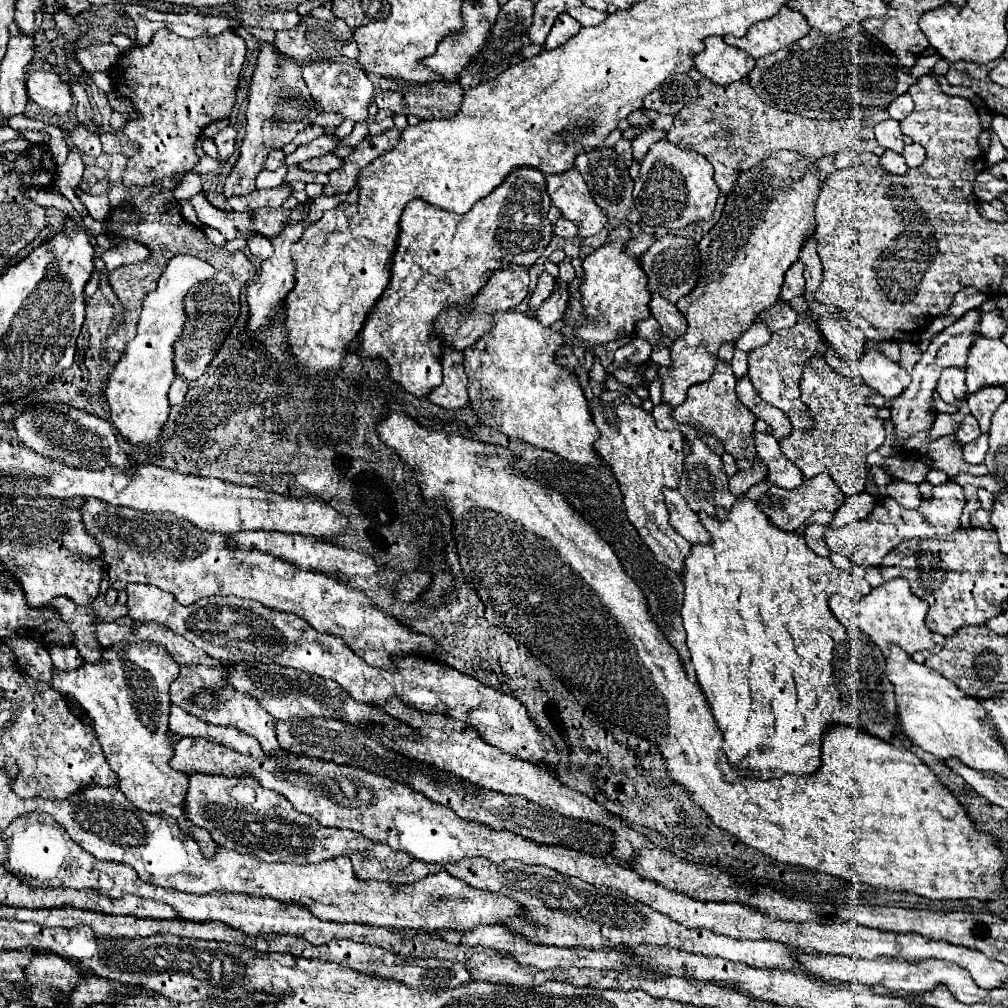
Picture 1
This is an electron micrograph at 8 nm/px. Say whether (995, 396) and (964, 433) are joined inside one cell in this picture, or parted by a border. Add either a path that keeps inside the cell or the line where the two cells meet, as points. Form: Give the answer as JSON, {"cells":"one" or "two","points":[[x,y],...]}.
{"cells":"two","points":[[970,414],[974,416],[974,418],[979,422],[981,433]]}

